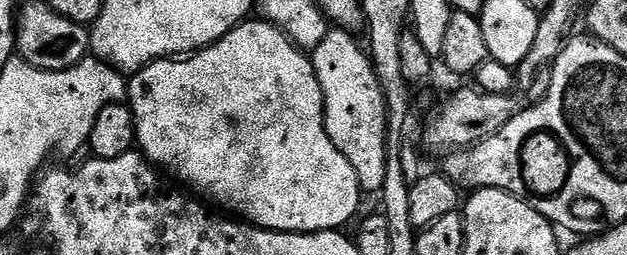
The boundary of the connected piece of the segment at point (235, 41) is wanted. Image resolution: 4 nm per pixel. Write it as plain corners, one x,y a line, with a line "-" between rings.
264,20
251,21
240,22
221,40
217,40
212,46
205,47
204,50
180,57
178,60
150,62
142,70
136,70
130,75
129,105
131,111
135,113
135,141
138,149
152,166
163,172
168,170
173,177
180,178
184,182
182,185
188,191
196,190
191,192
198,195
200,199
224,206
228,210
224,210
228,215
244,223
258,226
261,230
277,230
281,234
315,234
318,230
339,230
358,212
361,191
357,172
353,172
353,164
345,160
345,156
339,151
337,144
333,144
325,128
323,93
311,59
274,23

